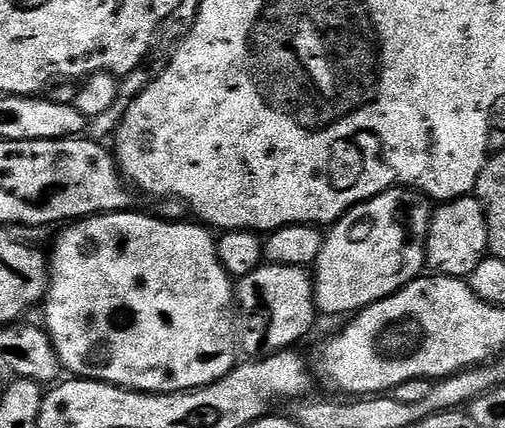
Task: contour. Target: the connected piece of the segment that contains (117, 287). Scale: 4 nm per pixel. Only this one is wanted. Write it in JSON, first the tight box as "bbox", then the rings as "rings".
{"bbox":[43,212,238,394],"rings":[[[118,212],[116,214],[95,214],[66,225],[49,259],[49,289],[43,299],[45,313],[44,329],[53,340],[53,347],[61,360],[62,367],[77,378],[88,378],[90,382],[109,382],[113,386],[123,386],[127,390],[139,390],[142,394],[174,394],[180,390],[197,390],[220,382],[223,376],[232,372],[238,365],[238,347],[235,345],[235,330],[229,327],[227,319],[221,315],[221,306],[232,307],[235,302],[235,282],[217,255],[217,238],[204,225],[189,220],[166,220],[149,214]]]}

